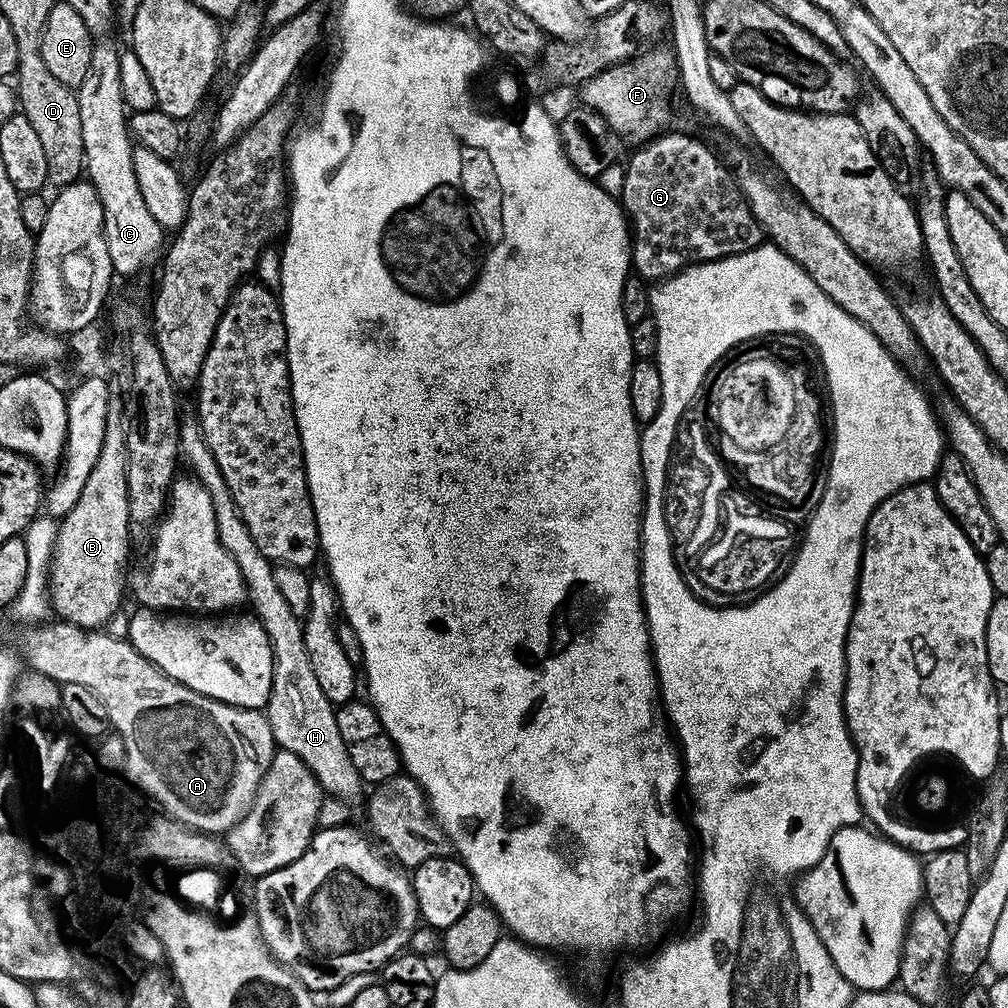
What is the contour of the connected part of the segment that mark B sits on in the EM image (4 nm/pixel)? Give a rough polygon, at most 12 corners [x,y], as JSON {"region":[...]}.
{"region":[[123,411],[56,530],[46,595],[103,627],[128,556]]}

